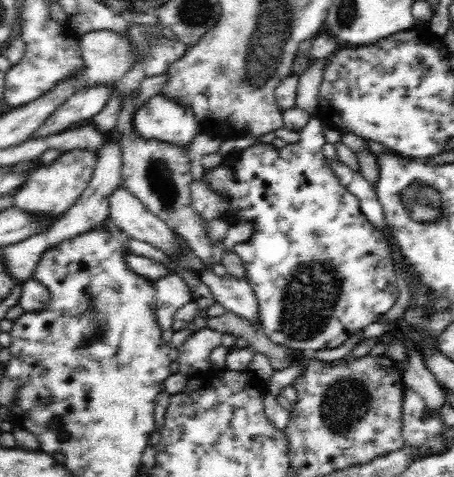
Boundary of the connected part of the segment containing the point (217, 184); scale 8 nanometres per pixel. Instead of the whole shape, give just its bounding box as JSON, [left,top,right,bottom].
[203,116,399,353]

